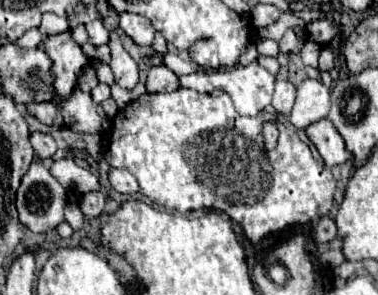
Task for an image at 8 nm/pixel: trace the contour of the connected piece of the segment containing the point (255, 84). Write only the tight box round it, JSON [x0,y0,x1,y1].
[179,61,275,115]

